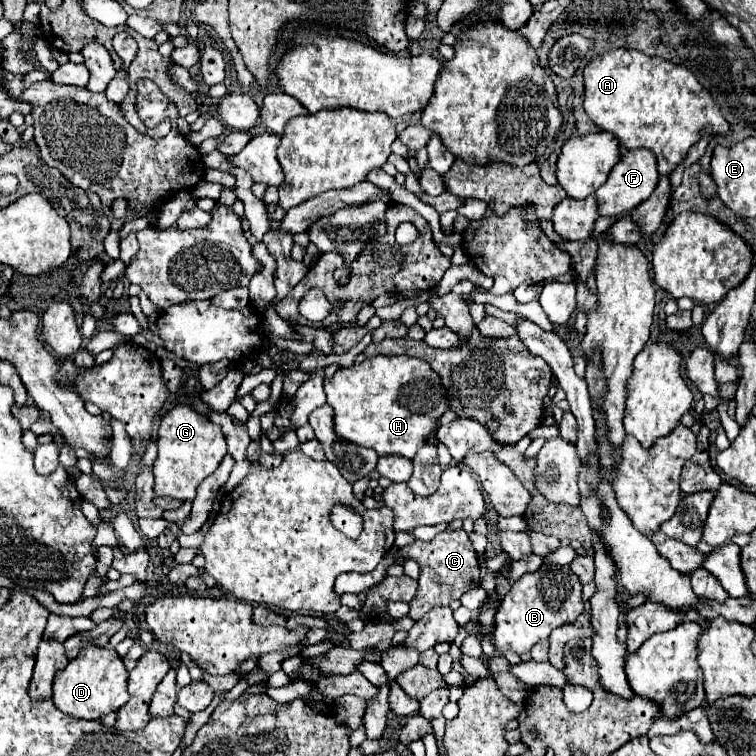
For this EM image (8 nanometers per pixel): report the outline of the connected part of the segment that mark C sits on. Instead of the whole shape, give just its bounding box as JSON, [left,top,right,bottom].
[335,529,479,619]

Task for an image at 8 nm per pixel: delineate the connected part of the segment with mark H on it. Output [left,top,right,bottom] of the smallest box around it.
[325,357,447,459]

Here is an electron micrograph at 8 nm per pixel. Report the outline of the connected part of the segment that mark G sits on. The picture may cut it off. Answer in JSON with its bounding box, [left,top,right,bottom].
[153,405,227,501]

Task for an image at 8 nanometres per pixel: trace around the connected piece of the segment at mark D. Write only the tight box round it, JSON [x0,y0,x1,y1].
[53,647,129,719]

